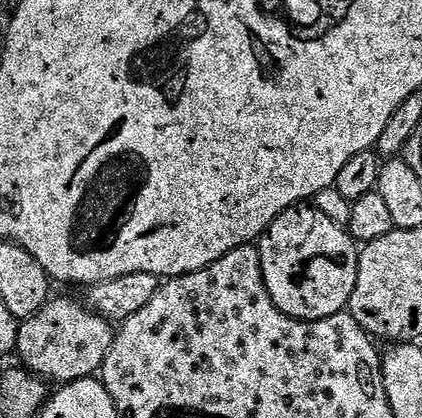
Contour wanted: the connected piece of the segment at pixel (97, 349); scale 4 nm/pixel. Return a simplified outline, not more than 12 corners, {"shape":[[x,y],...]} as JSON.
{"shape":[[56,299],[20,324],[16,354],[57,385],[96,376],[114,324]]}

